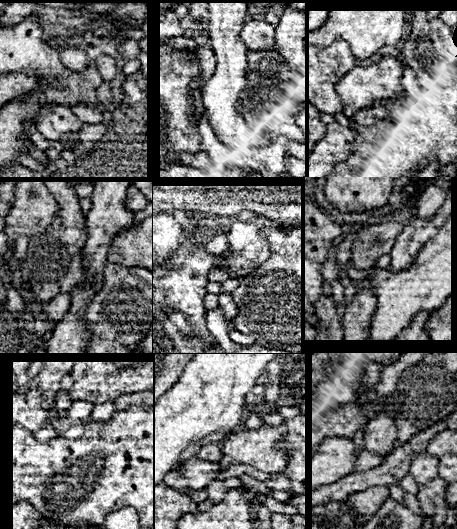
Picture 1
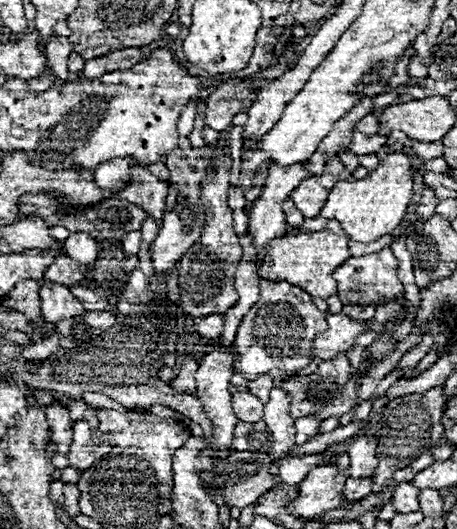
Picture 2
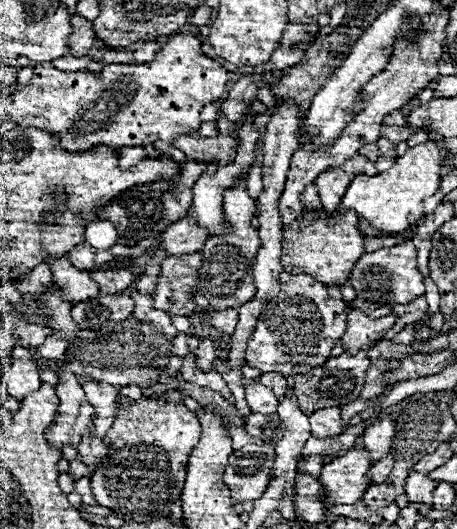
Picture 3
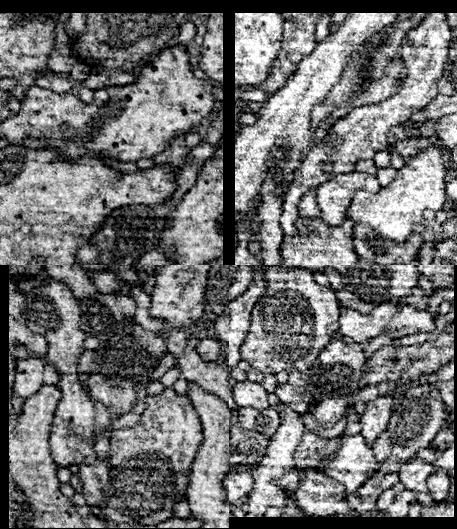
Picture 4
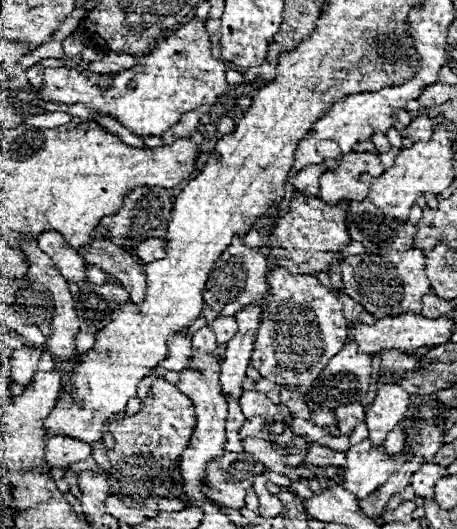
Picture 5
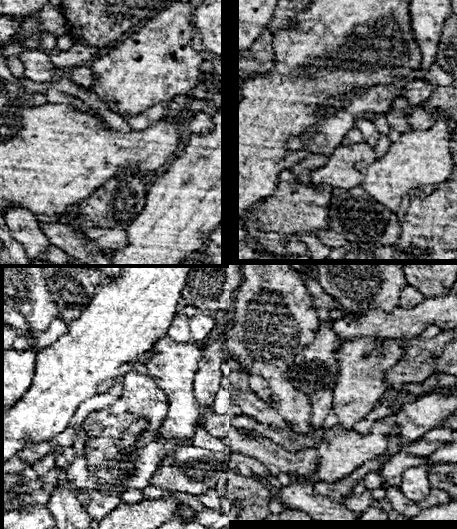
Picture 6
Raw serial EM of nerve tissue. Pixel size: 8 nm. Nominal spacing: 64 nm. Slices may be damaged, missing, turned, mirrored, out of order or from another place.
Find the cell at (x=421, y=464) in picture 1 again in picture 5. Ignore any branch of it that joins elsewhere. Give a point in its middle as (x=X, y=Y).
(x=423, y=483)

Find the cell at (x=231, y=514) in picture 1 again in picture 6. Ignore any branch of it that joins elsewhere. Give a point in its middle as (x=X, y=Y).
(x=421, y=157)

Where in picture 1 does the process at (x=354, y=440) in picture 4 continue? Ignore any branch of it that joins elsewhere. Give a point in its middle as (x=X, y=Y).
(x=336, y=458)

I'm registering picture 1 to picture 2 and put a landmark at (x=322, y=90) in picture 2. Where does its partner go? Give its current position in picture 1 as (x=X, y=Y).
(x=167, y=421)

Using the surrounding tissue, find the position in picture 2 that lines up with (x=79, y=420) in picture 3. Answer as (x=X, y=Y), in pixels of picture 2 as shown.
(x=65, y=434)

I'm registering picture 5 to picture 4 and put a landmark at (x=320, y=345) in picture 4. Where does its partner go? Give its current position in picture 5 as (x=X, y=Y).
(x=328, y=353)

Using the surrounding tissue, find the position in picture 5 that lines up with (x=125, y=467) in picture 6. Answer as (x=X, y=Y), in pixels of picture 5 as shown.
(x=155, y=475)

